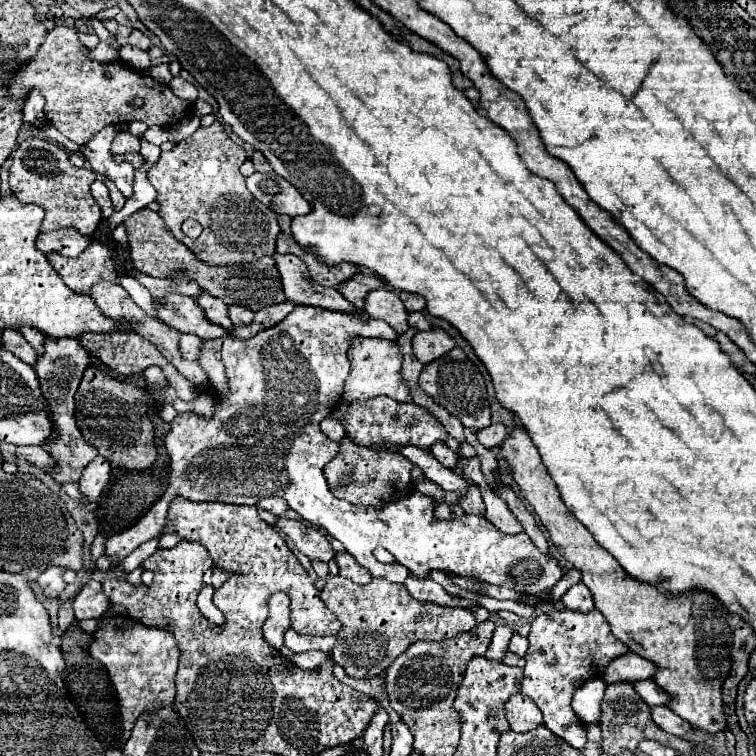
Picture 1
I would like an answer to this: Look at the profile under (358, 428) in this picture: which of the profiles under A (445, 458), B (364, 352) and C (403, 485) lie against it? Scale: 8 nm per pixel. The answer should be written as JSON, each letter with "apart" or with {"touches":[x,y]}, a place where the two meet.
{"A":{"touches":[435,441]},"B":{"touches":[382,395]},"C":{"touches":[361,445]}}

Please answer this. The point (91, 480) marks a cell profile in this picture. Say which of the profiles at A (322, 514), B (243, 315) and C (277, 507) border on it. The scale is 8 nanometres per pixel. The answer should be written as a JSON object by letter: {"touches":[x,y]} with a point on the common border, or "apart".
{"A":{"touches":[105,485]},"B":"apart","C":"apart"}

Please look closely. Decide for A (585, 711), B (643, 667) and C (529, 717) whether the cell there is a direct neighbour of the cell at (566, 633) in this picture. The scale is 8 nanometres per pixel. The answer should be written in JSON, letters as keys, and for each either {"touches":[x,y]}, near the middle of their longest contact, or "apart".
{"A":{"touches":[574,695]},"B":{"touches":[612,660]},"C":{"touches":[535,704]}}

